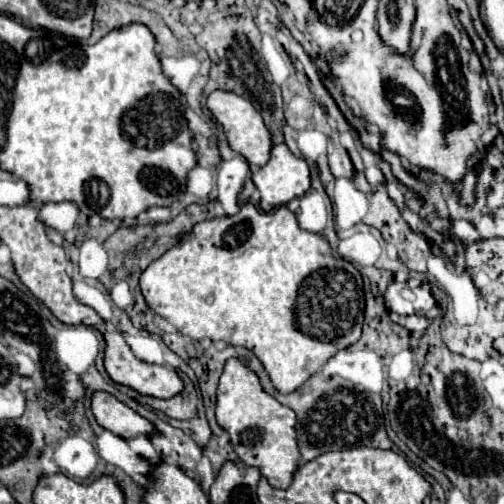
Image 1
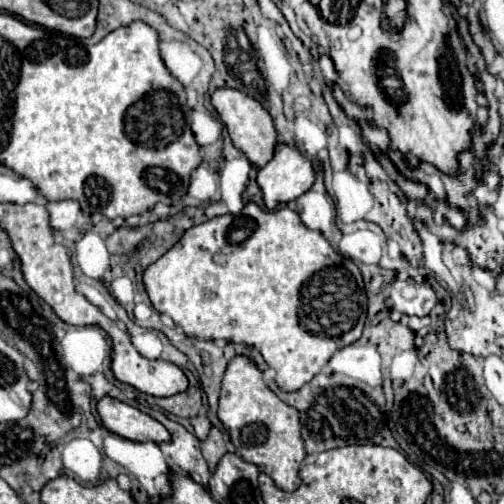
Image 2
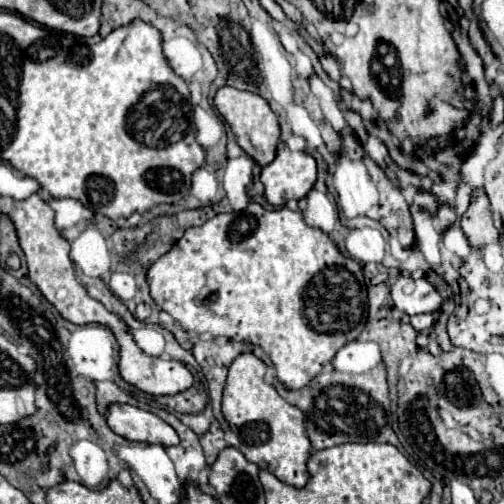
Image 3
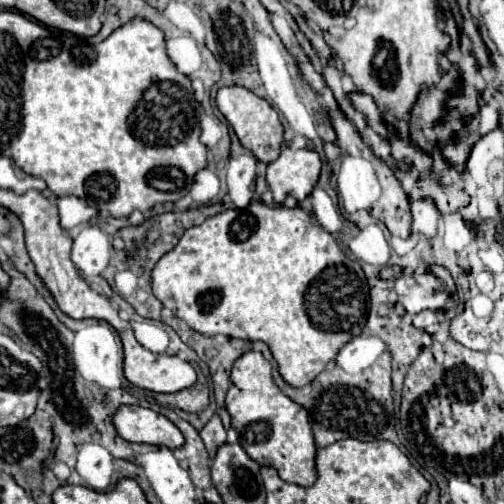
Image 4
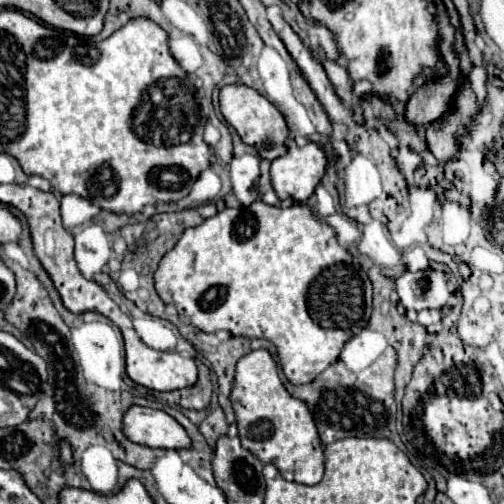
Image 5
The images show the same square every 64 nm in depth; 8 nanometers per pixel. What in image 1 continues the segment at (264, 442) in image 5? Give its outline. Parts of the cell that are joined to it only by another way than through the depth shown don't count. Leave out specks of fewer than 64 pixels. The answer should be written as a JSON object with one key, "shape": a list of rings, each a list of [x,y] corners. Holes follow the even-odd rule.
{"shape":[[[230,358],[220,376],[216,420],[230,434],[230,444],[244,464],[256,466],[274,488],[286,490],[292,484],[292,476],[300,462],[296,414],[292,408],[280,404],[274,396],[264,392],[258,374],[238,358]]]}

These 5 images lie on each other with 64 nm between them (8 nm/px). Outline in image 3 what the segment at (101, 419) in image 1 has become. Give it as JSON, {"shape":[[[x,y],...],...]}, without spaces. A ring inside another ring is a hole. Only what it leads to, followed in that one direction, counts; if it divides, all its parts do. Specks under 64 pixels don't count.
{"shape":[[[112,404],[106,420],[112,432],[120,434],[130,442],[160,444],[166,448],[180,444],[176,430],[168,422],[160,420],[160,416],[148,410],[142,410],[130,404]]]}

